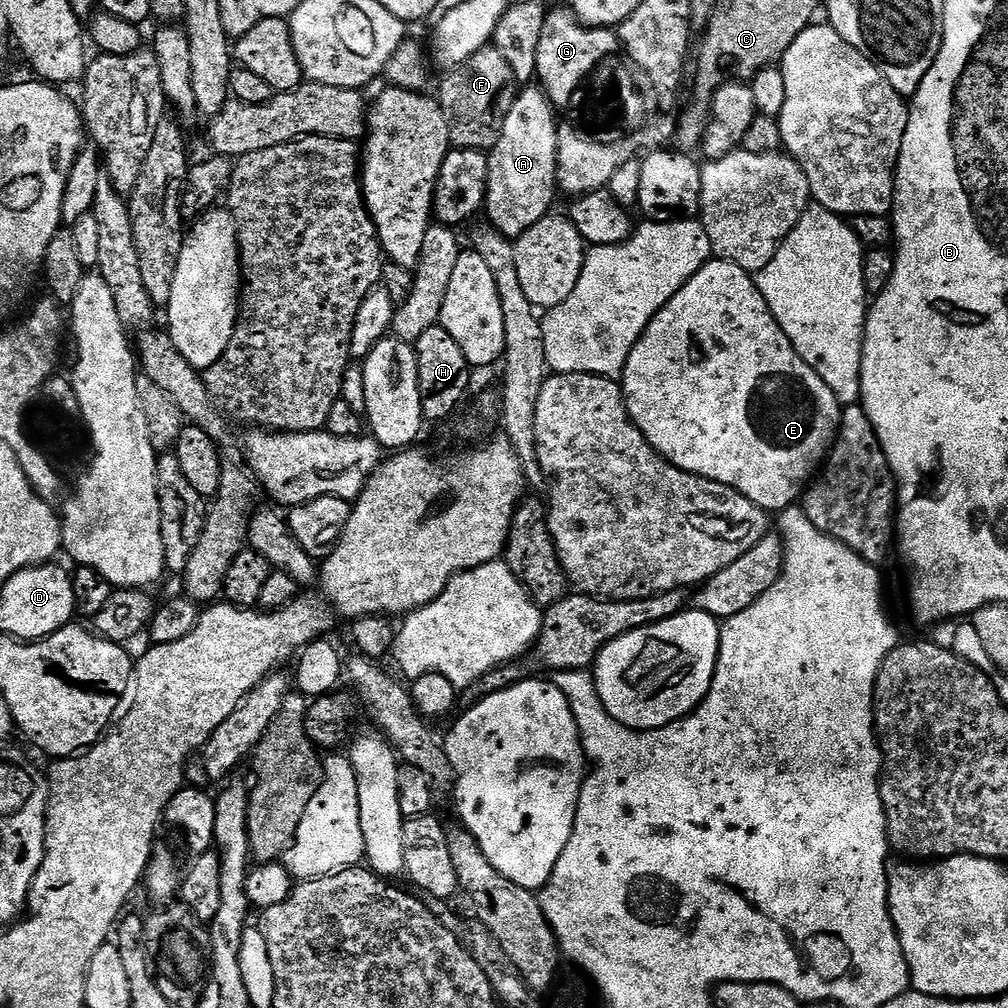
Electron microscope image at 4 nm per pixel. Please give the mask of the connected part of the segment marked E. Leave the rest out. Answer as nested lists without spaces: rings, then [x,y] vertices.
[[[715,258],[709,260],[706,266],[702,266],[702,270],[695,272],[682,286],[682,290],[678,290],[678,294],[674,294],[674,298],[670,298],[670,302],[666,302],[662,310],[658,310],[650,326],[646,326],[642,338],[638,338],[634,350],[630,350],[630,358],[622,373],[622,387],[626,410],[634,426],[642,430],[646,442],[650,442],[650,446],[654,446],[654,450],[658,450],[662,458],[678,466],[678,470],[686,470],[690,474],[698,474],[714,482],[722,482],[722,486],[738,490],[738,494],[750,498],[754,506],[763,508],[769,514],[780,512],[803,497],[810,481],[823,465],[828,449],[836,439],[836,431],[840,428],[842,405],[836,399],[834,390],[830,390],[830,386],[826,386],[826,382],[822,382],[822,378],[818,378],[818,374],[810,370],[806,362],[802,362],[790,338],[786,338],[782,326],[778,326],[774,314],[770,314],[770,306],[766,306],[766,298],[762,298],[753,273],[742,270],[742,266],[734,266],[734,262]]]

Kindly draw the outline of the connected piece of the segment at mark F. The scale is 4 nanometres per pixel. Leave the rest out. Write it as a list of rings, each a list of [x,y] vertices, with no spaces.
[[[491,46],[478,50],[466,62],[451,69],[440,84],[438,99],[446,114],[452,148],[469,148],[488,152],[498,142],[504,129],[506,114],[518,95],[514,70],[506,58]]]

